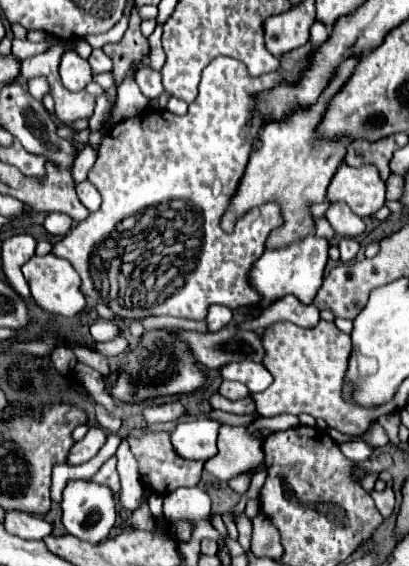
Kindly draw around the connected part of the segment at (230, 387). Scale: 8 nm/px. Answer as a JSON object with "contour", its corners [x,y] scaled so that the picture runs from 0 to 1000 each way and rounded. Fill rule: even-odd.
{"contour":[[[543,673],[538,694],[543,694],[553,705],[597,705],[597,701],[611,698],[611,691],[601,687],[601,680],[577,677],[577,673]]]}

